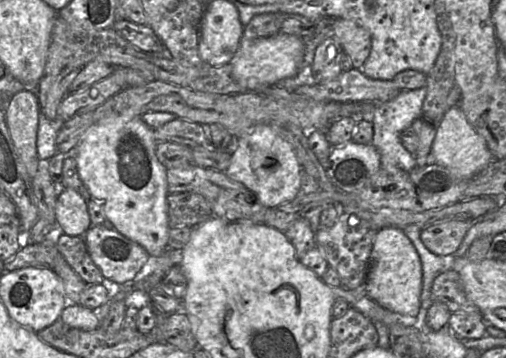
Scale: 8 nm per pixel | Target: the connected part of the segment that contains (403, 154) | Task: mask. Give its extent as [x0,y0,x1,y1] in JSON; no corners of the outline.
[371,87,426,171]

